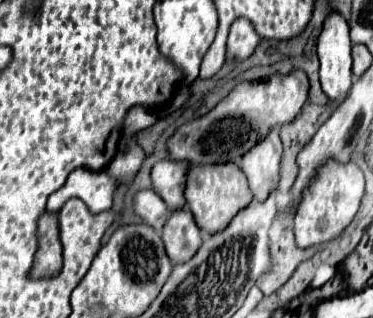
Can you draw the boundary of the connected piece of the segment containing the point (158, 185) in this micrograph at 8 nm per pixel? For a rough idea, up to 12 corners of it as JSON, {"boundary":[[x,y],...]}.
{"boundary":[[162,159],[152,189],[168,209],[184,207],[186,163]]}

